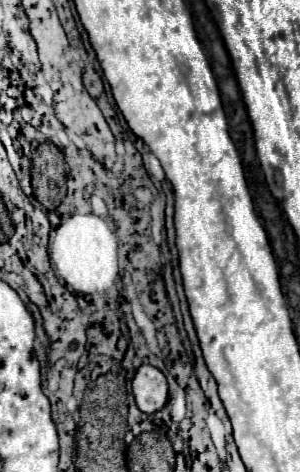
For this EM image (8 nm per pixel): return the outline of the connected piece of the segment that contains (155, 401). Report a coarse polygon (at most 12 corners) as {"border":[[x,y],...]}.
{"border":[[141,365],[133,395],[143,413],[159,411],[169,399],[165,375]]}

